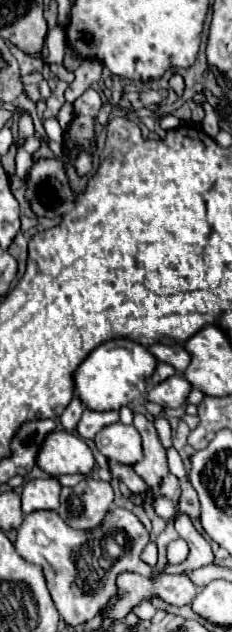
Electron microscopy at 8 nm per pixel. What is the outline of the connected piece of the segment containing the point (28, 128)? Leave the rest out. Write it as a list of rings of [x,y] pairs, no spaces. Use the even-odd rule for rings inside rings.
[[[19,108],[17,112],[19,112],[19,120],[17,120],[17,126],[19,126],[19,138],[17,138],[17,146],[21,146],[23,138],[33,136],[33,118],[31,118],[31,114],[29,114],[27,110],[23,110],[23,108]]]

